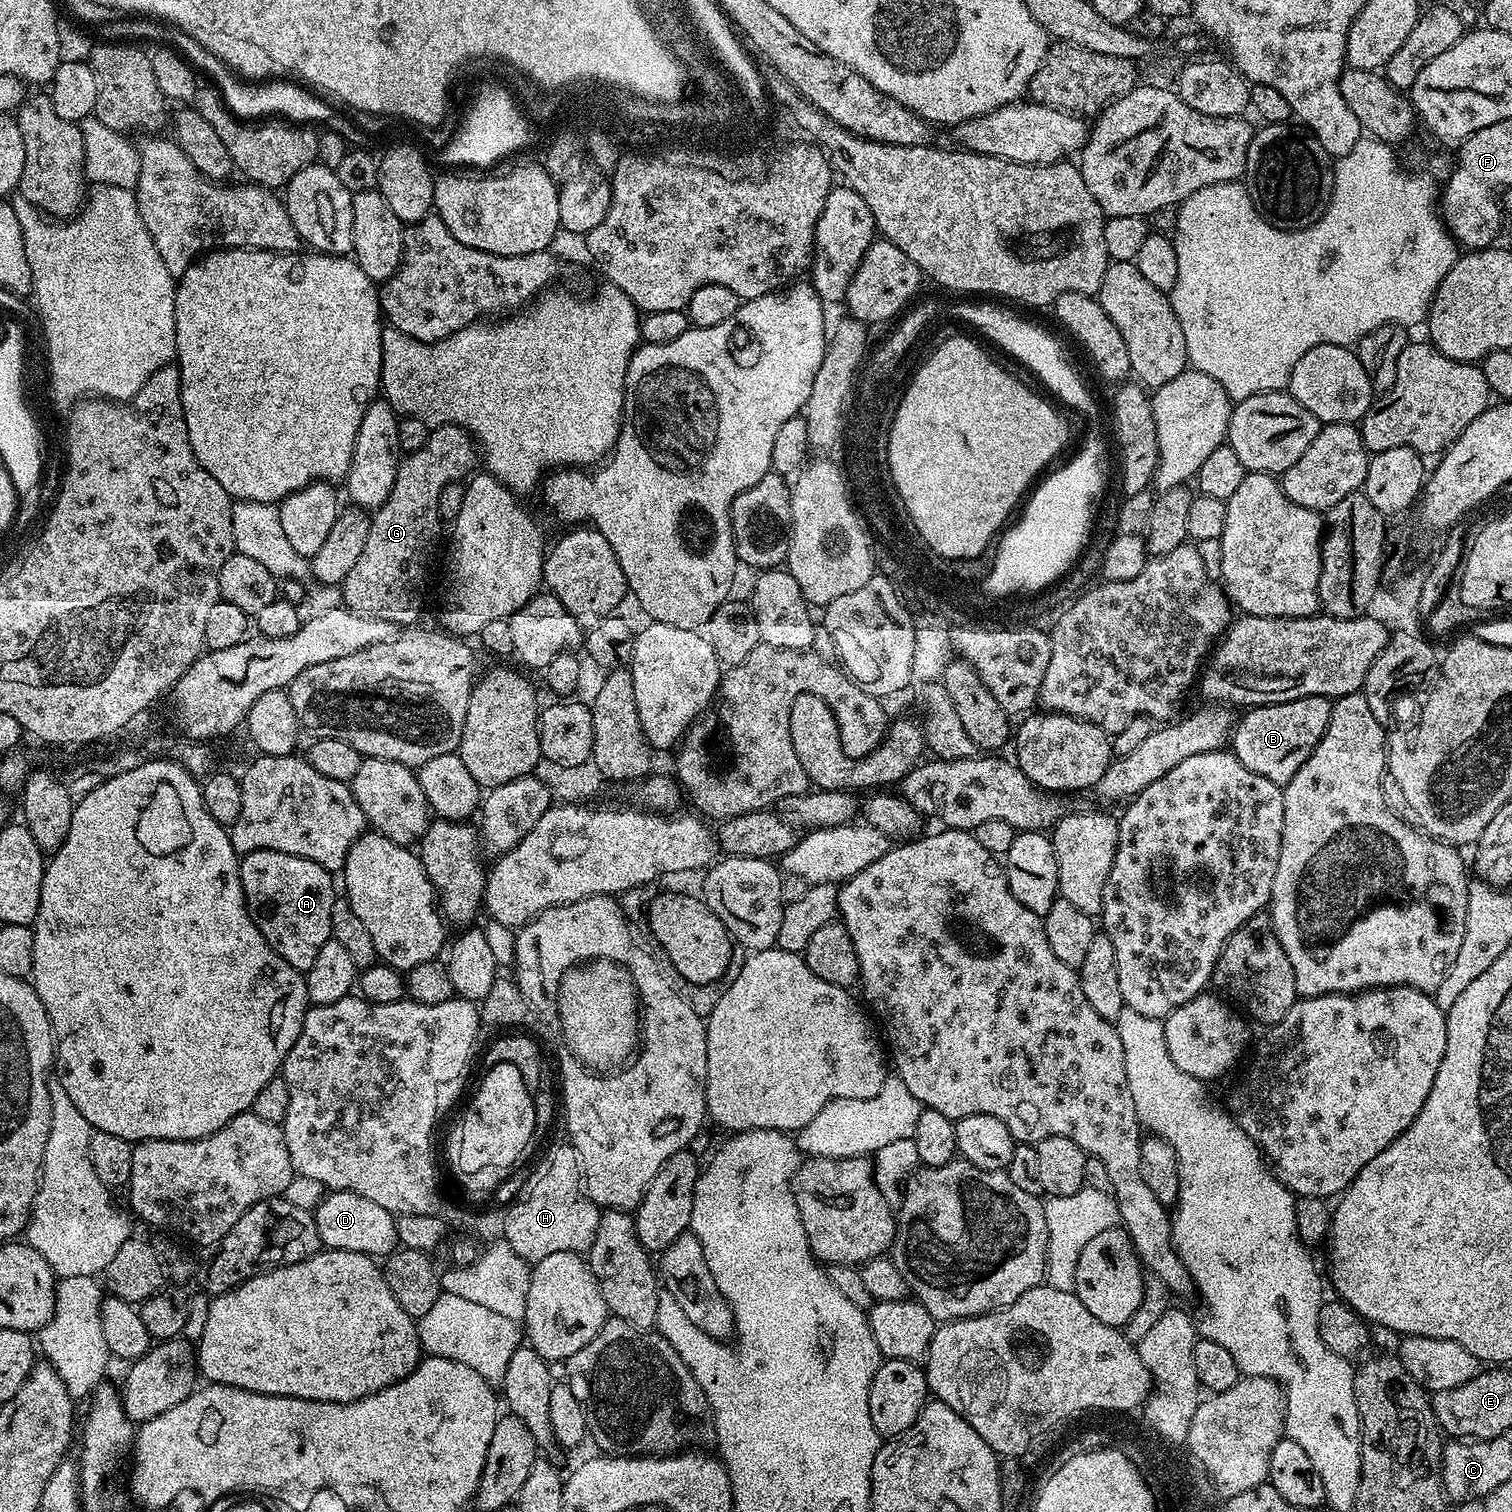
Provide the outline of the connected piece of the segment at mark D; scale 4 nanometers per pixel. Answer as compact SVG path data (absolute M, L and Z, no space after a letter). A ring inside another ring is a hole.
M329 1191L321 1200L320 1205L314 1210L318 1234L321 1245L325 1249L337 1252L361 1252L364 1256L373 1258L387 1258L396 1251L398 1241L396 1239L396 1217L391 1212L382 1210L375 1202L370 1202L370 1198L362 1198L353 1192Z

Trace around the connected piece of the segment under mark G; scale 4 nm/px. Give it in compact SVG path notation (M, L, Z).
M456 424L433 427L425 444L401 459L388 501L375 509L366 546L362 546L362 555L344 579L343 607L363 616L381 616L397 626L415 625L412 623L419 618L424 604L428 555L435 550L442 527L438 498L442 498L442 490L448 484L463 481L475 464L478 464L478 445L468 431Z

